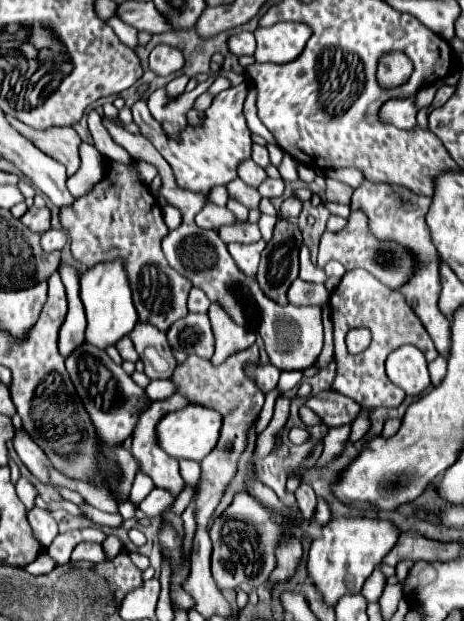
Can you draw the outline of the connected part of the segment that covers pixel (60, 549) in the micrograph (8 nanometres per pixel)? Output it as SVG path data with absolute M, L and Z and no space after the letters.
M69 531L69 533L63 533L63 535L57 535L53 539L53 543L49 545L47 553L55 559L55 563L63 565L69 561L69 555L73 551L73 547L81 541L103 541L103 539L93 539L93 533L83 533L83 531Z

